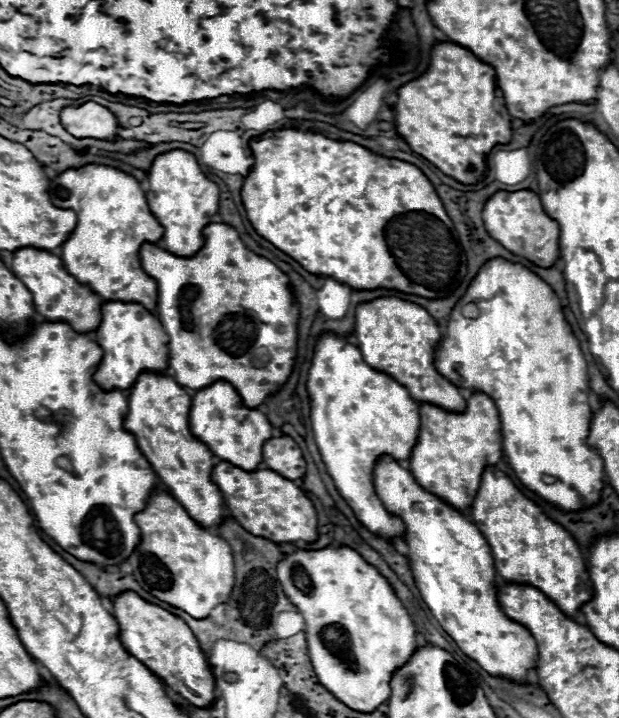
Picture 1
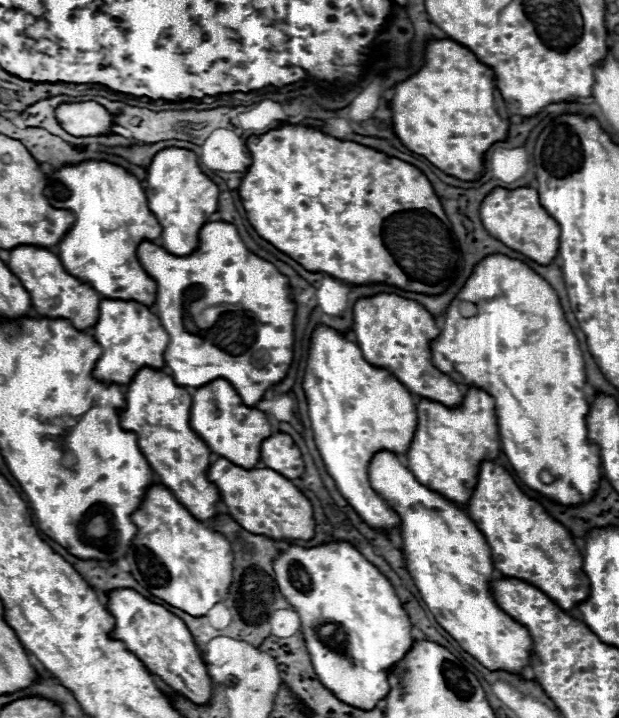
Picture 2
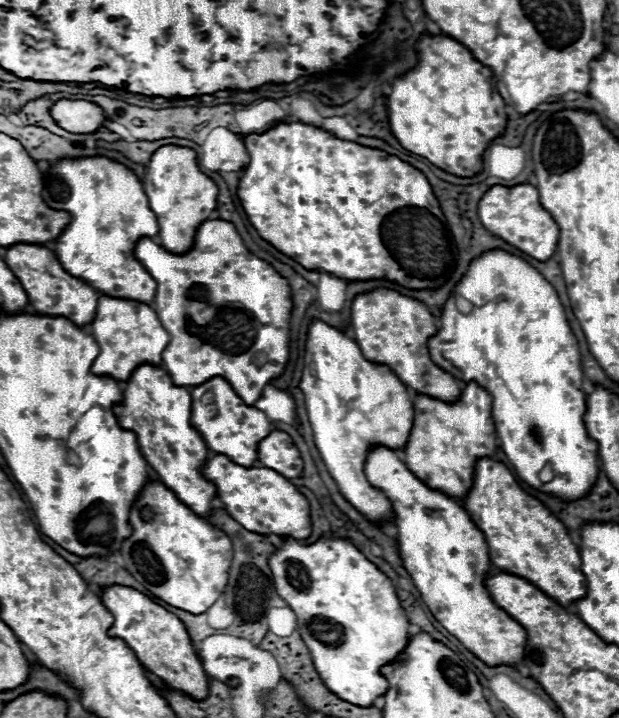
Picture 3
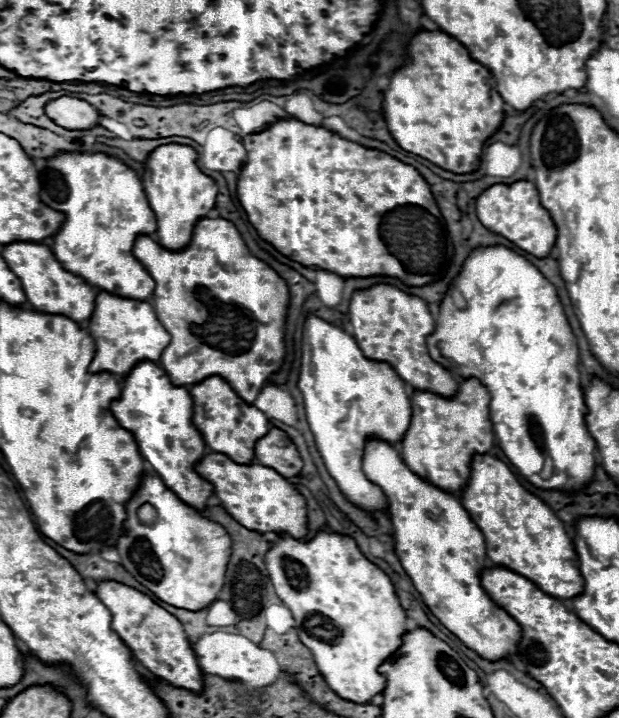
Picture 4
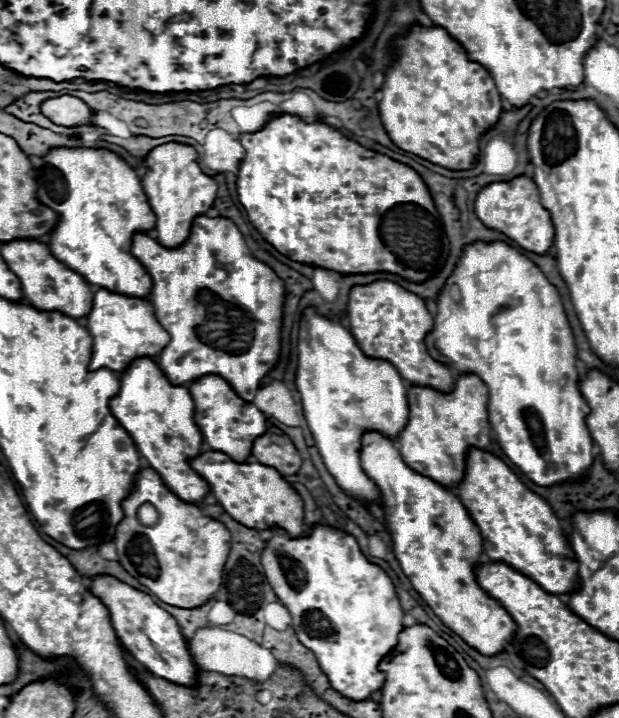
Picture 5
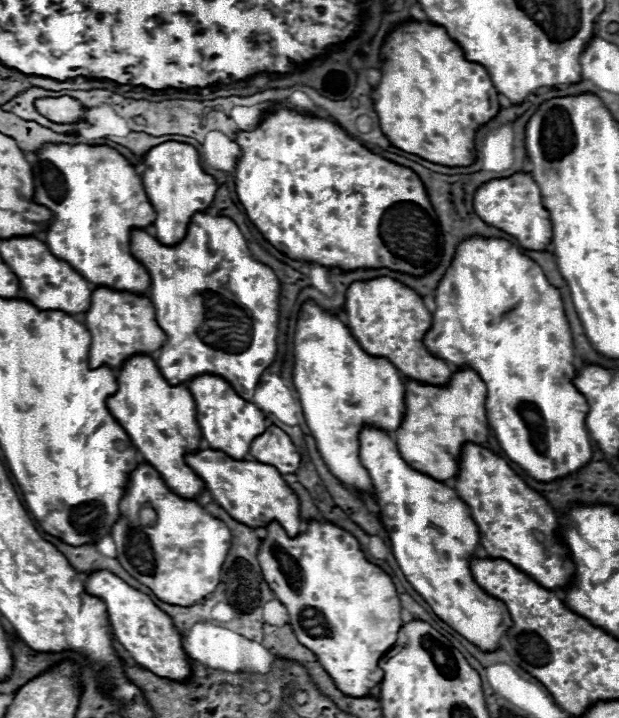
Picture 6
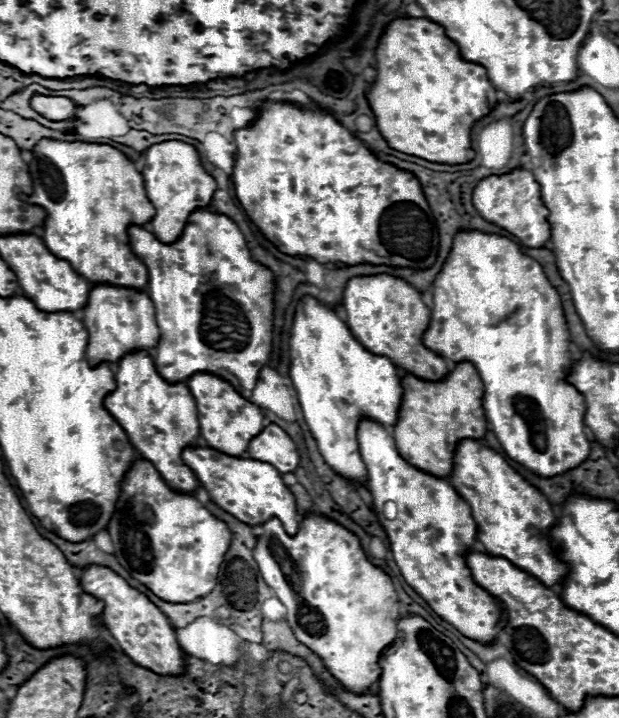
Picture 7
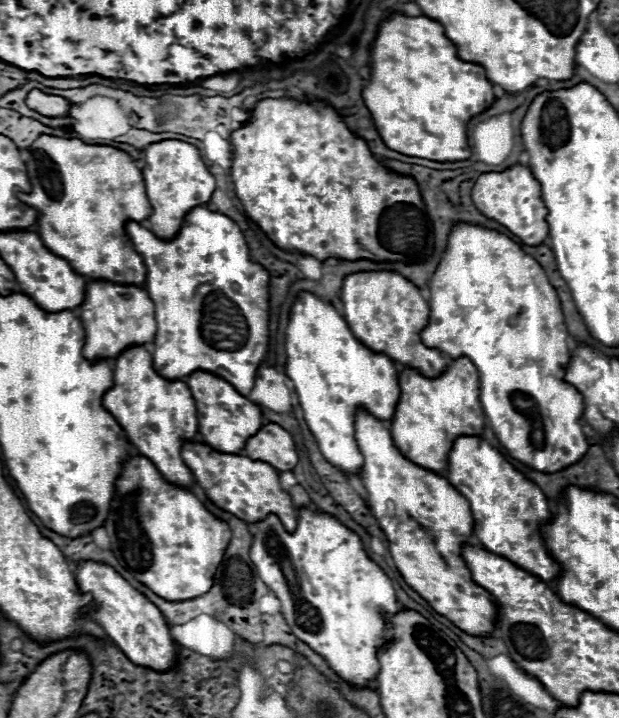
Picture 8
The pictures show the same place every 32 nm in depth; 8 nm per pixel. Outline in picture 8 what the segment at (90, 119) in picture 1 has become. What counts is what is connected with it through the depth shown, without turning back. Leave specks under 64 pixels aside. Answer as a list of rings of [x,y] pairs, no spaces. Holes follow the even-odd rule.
[[[32,90],[26,98],[26,104],[28,104],[28,108],[32,108],[48,118],[62,118],[62,116],[68,116],[68,112],[70,112],[70,100],[66,100],[62,96],[50,96],[40,90]]]

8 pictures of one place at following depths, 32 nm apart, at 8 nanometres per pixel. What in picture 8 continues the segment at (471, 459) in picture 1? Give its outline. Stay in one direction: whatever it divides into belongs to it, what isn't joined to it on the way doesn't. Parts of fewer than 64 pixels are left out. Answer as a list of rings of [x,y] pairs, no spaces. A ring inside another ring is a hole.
[[[468,358],[454,360],[440,378],[424,378],[416,370],[404,368],[398,376],[400,402],[396,406],[390,432],[398,450],[410,462],[444,474],[448,454],[458,436],[480,436],[484,428],[484,410],[480,404],[480,378]]]

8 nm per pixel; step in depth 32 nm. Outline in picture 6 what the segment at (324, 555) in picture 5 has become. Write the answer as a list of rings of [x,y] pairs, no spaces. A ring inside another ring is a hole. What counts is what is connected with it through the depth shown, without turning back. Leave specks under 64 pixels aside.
[[[278,522],[266,526],[268,536],[262,540],[258,562],[264,580],[274,590],[276,598],[288,608],[290,626],[296,632],[300,644],[316,652],[322,668],[332,676],[336,688],[348,696],[364,698],[374,686],[382,682],[382,670],[378,668],[380,658],[396,644],[398,630],[402,626],[400,600],[390,576],[376,564],[370,564],[360,550],[358,540],[328,522],[308,522],[306,532],[290,538]]]

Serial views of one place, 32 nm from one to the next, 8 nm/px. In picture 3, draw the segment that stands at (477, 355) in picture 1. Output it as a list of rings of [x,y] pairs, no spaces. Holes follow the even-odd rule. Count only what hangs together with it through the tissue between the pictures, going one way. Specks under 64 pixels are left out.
[[[492,250],[470,264],[470,270],[458,284],[456,292],[474,304],[474,312],[466,316],[456,312],[456,302],[452,298],[446,302],[440,316],[442,326],[438,334],[428,340],[434,364],[460,382],[474,380],[488,390],[488,394],[494,398],[492,416],[496,422],[500,448],[516,468],[516,474],[528,486],[558,496],[564,502],[588,496],[598,478],[598,444],[590,440],[584,422],[588,404],[582,392],[582,356],[578,340],[572,334],[556,290],[522,258],[502,250]],[[546,464],[554,472],[552,482],[542,482],[538,478]]]

